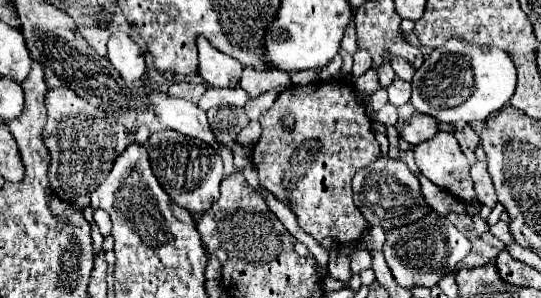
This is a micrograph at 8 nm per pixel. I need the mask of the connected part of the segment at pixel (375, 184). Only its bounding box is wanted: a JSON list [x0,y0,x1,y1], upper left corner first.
[353,157,431,231]

